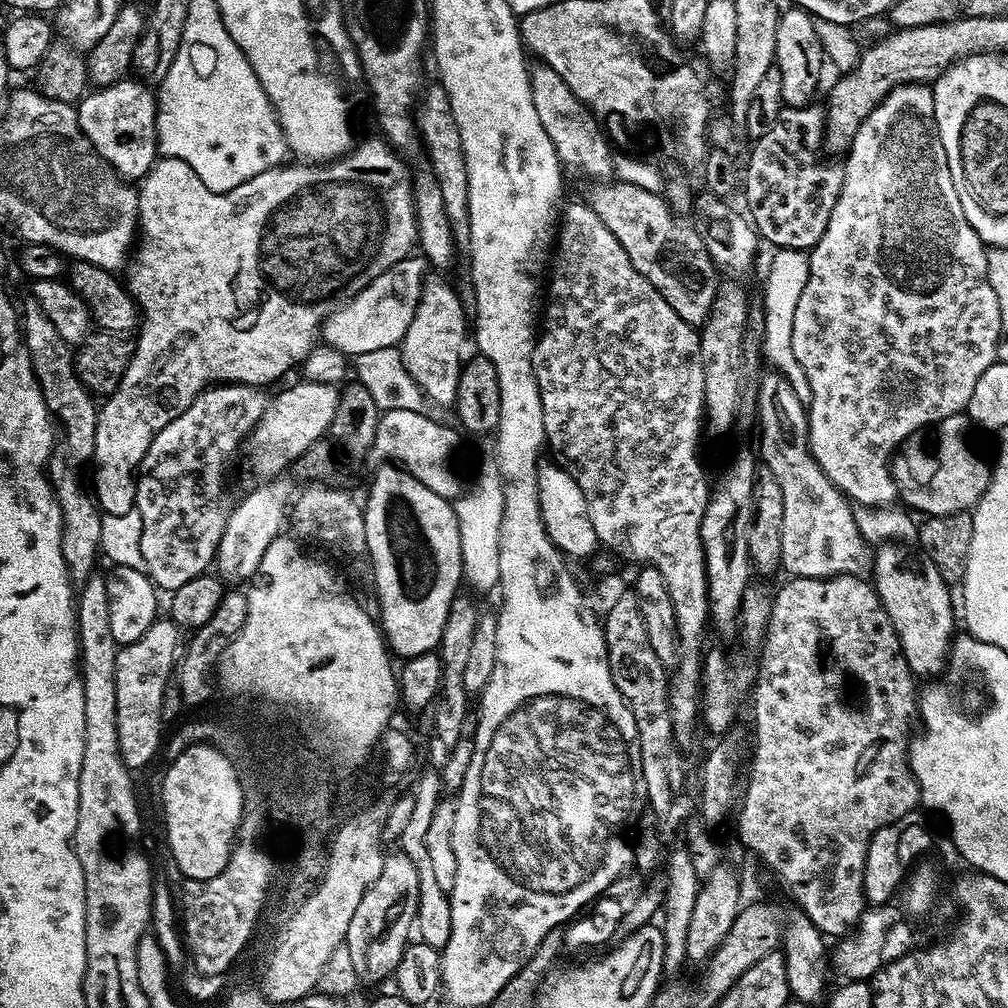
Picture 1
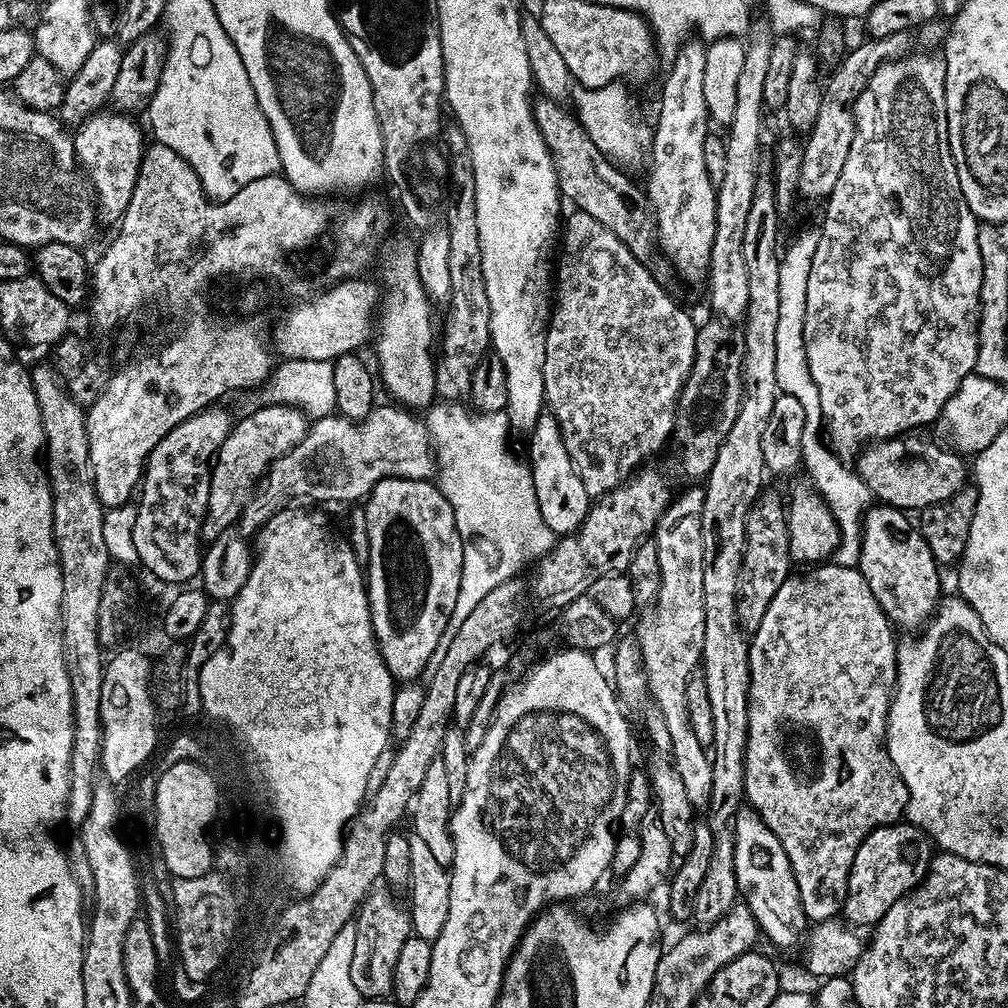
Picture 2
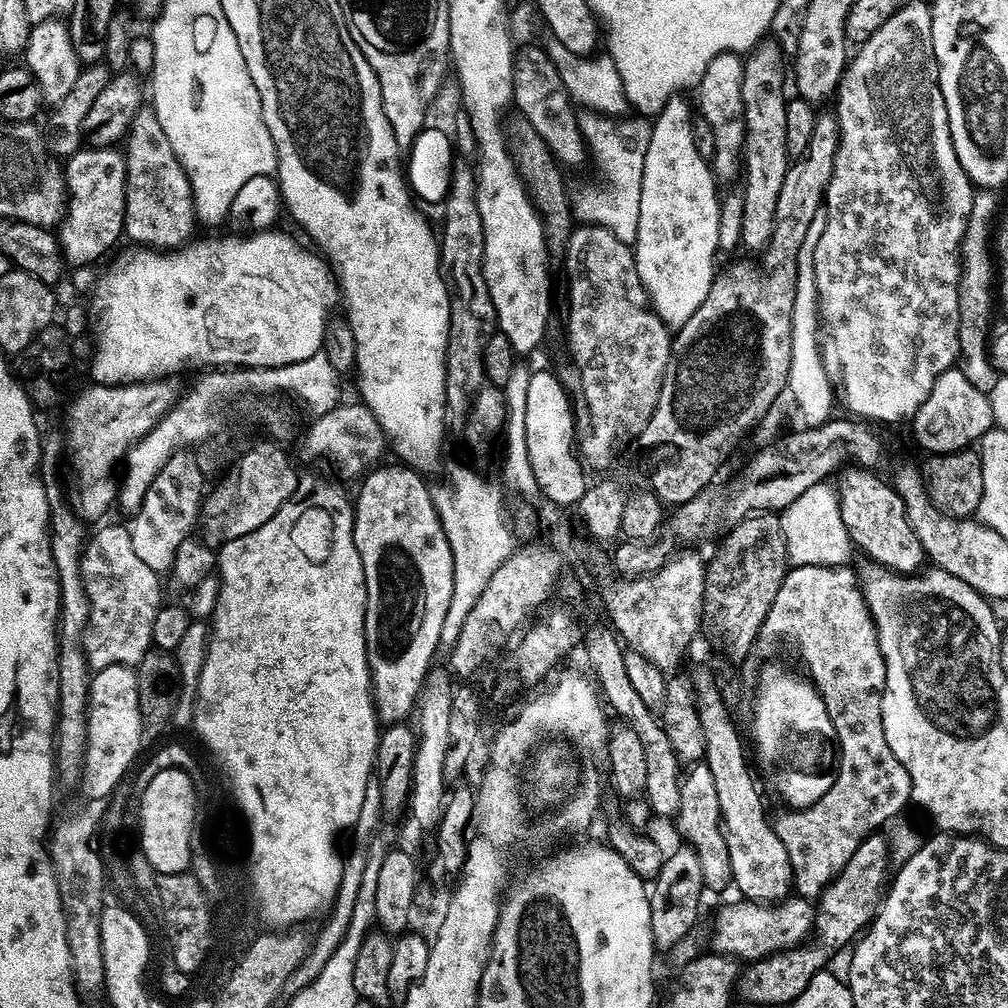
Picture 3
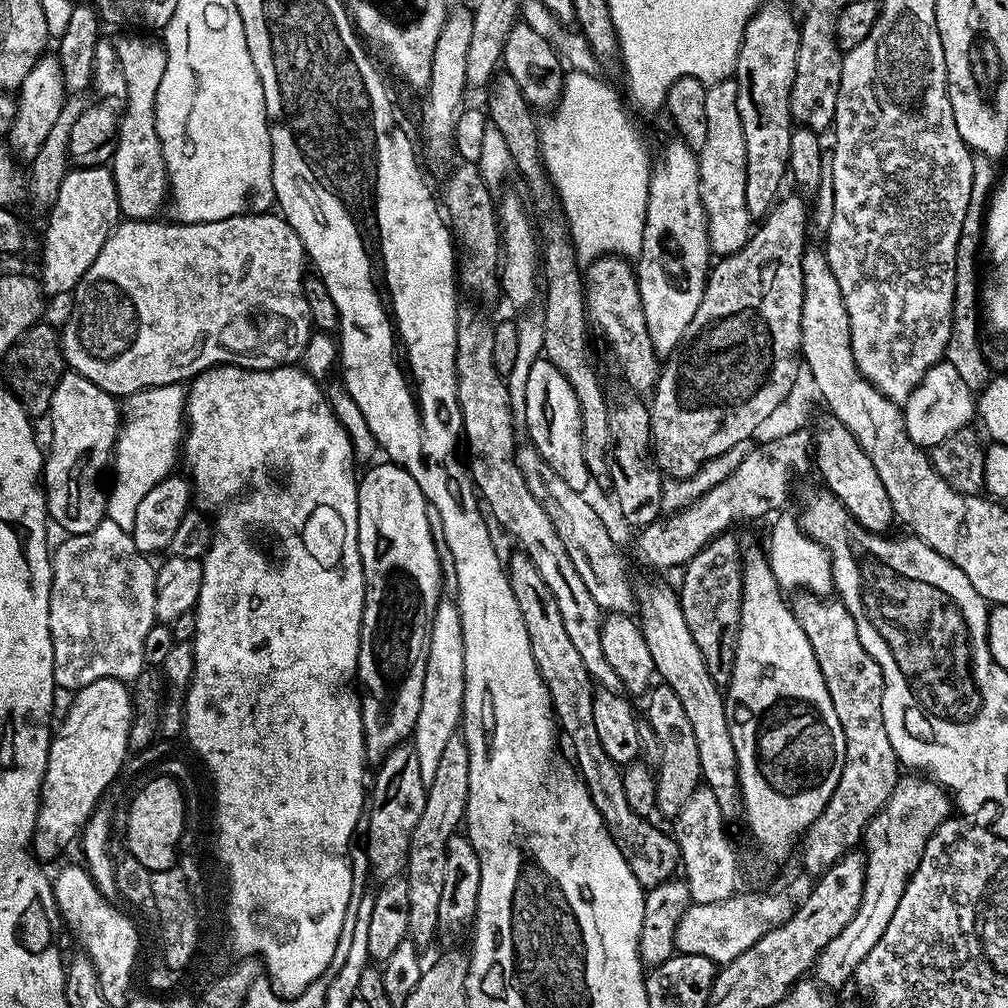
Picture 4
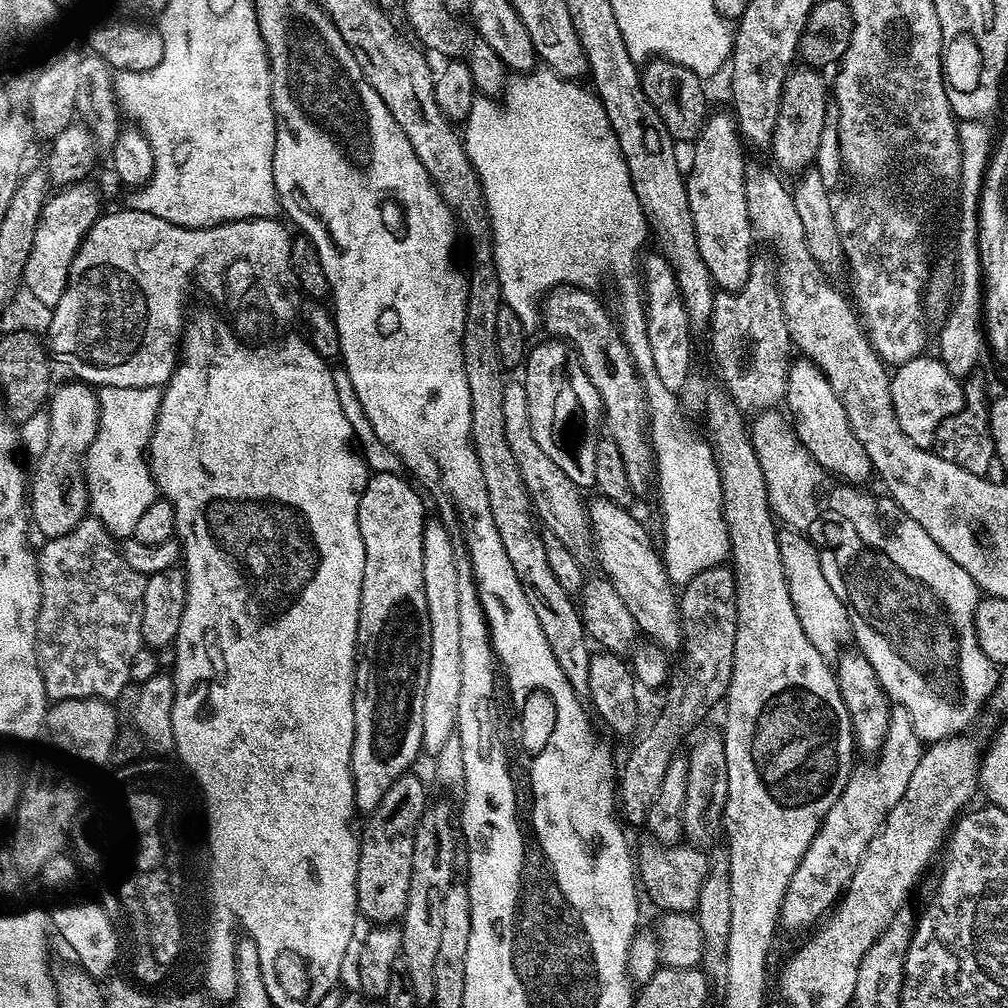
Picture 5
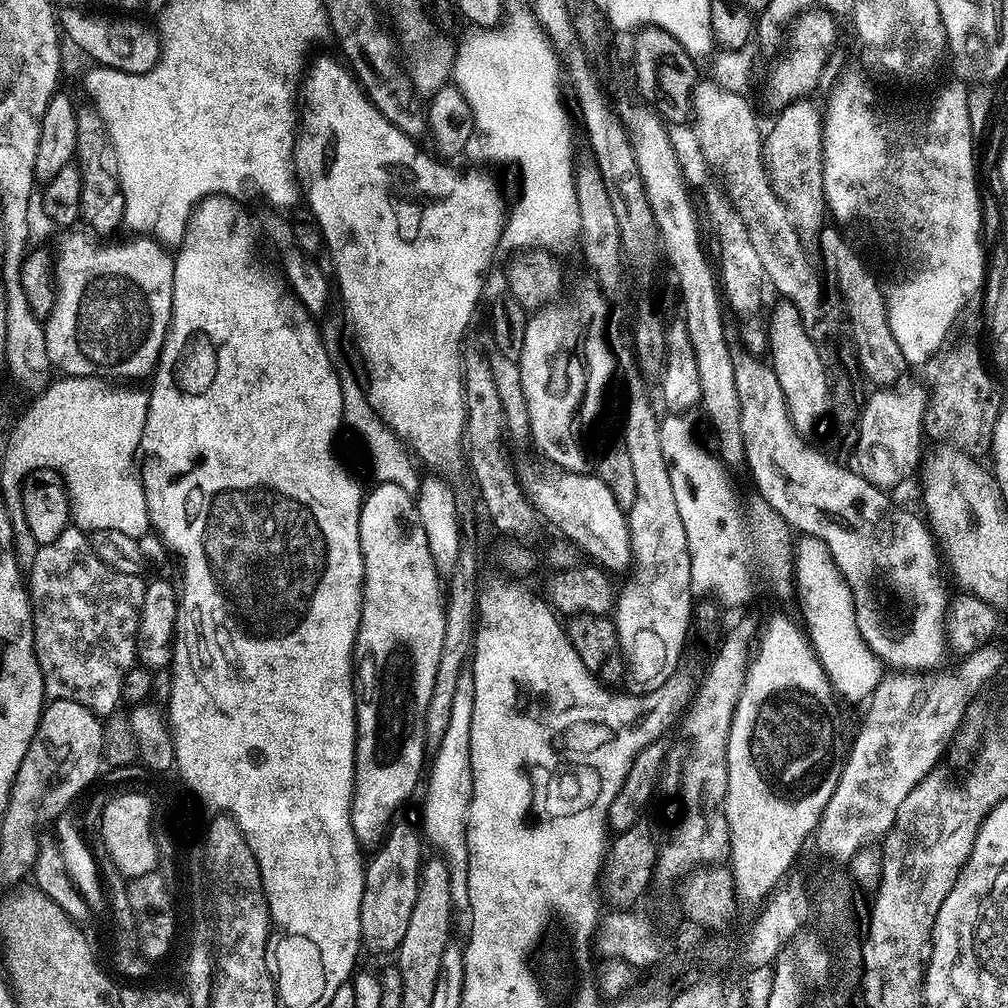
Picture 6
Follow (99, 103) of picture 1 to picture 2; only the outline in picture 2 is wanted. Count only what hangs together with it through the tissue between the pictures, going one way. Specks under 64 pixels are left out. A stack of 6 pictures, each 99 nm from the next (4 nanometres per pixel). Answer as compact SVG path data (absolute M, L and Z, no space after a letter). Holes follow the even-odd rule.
M101 110L85 124L79 125L72 136L76 160L96 194L101 221L118 222L123 218L126 206L130 206L130 194L134 194L134 182L138 182L146 139L144 140L145 129L140 129L132 120L135 119L128 114L113 114L111 111Z

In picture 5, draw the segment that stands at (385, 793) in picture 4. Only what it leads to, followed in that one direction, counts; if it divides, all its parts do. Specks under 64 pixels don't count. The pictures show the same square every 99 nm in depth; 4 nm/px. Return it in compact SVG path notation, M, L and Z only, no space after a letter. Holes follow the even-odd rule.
M413 774L399 776L398 779L382 794L382 802L367 813L364 833L359 833L360 853L358 854L358 878L356 879L356 906L361 917L364 916L373 925L396 924L406 910L406 898L410 894L410 874L414 866L414 834L418 830L418 822L424 809L430 803L430 795L424 784Z

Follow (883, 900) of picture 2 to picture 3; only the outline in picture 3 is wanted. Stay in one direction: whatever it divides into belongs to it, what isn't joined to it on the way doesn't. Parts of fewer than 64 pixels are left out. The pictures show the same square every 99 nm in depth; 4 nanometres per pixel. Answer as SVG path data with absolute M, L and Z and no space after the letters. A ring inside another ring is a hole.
M880 834L866 837L858 850L850 854L850 862L842 866L840 873L824 887L824 892L818 897L814 908L814 935L811 939L803 946L786 948L782 952L773 952L762 960L751 961L738 977L739 999L741 996L752 1004L791 1005L792 1000L798 998L802 990L806 990L810 978L825 971L827 964L824 963L843 944L851 945L872 923L890 876L888 852L890 856L890 844L885 837L884 840Z

